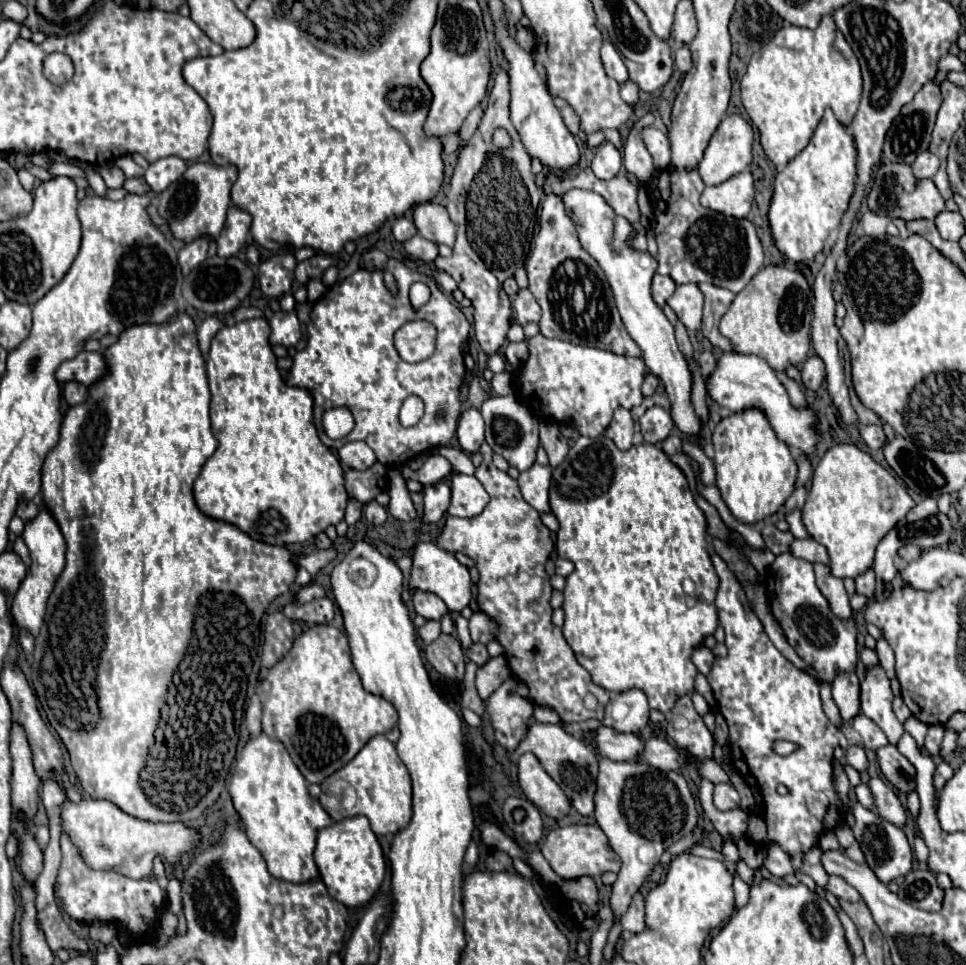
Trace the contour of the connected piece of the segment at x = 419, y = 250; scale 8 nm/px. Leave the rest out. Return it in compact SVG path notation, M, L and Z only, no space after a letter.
M413 235L411 239L407 239L403 243L403 247L405 247L405 251L411 259L417 259L417 261L423 261L423 263L433 263L433 259L439 255L437 245L423 239L421 235Z

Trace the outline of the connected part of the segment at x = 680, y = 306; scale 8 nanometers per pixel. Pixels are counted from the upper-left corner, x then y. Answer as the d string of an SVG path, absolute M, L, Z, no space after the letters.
M695 283L677 285L677 291L667 303L677 313L679 321L687 327L687 331L701 331L703 295Z

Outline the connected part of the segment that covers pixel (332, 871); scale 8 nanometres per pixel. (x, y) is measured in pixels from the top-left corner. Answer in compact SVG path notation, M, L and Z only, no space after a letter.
M361 815L343 819L319 831L315 863L321 881L327 885L327 891L347 907L365 907L379 891L385 877L385 859L381 845L369 827L369 821Z

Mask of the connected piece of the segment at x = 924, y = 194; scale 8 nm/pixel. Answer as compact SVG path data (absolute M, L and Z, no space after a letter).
M885 163L885 165L879 167L879 171L875 173L873 187L871 187L869 195L867 195L867 203L869 203L869 209L873 213L877 213L877 215L901 217L905 221L911 221L911 219L935 219L945 207L945 201L939 195L939 191L935 189L933 181L931 179L917 181L911 175L909 165L903 165L903 163Z

